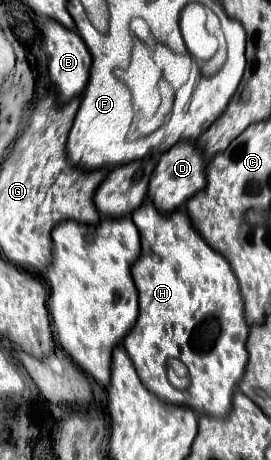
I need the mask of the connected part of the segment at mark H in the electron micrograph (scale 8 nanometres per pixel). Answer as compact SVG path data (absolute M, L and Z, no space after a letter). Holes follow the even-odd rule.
M144 201L134 211L132 219L142 241L142 253L136 265L132 265L132 279L140 293L140 315L134 329L124 339L124 349L130 355L142 383L162 401L186 405L202 415L226 417L232 409L234 389L238 387L248 363L248 323L244 319L244 301L238 279L228 261L202 239L184 211L176 211L176 215L160 215L150 201ZM172 357L180 359L190 369L192 383L186 391L172 387L166 377L166 361Z

